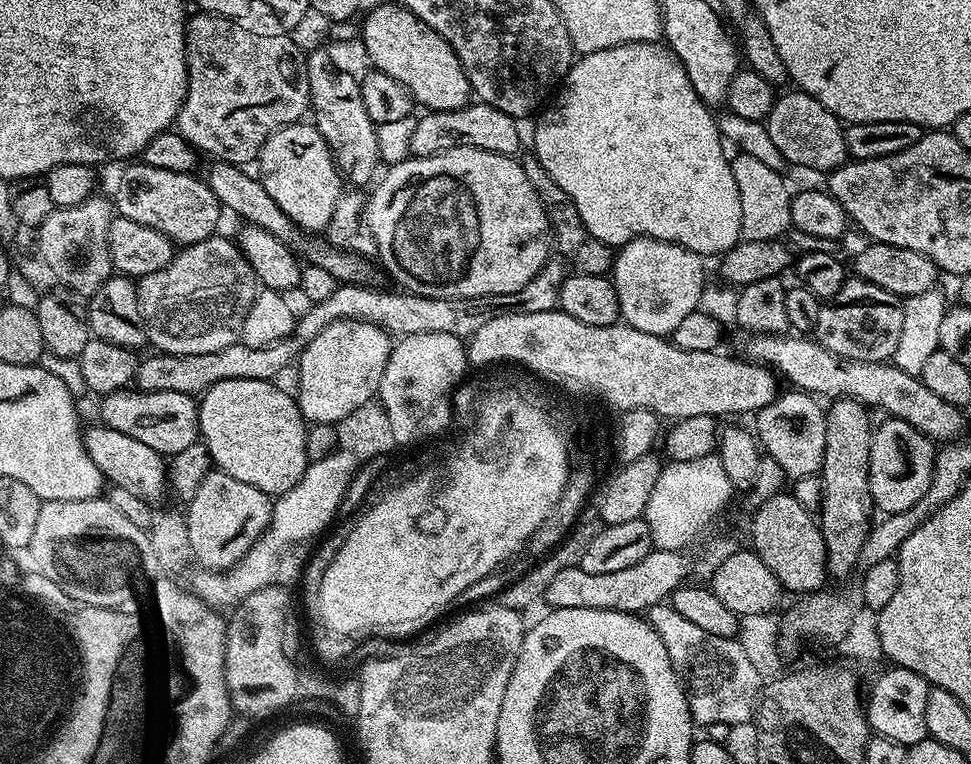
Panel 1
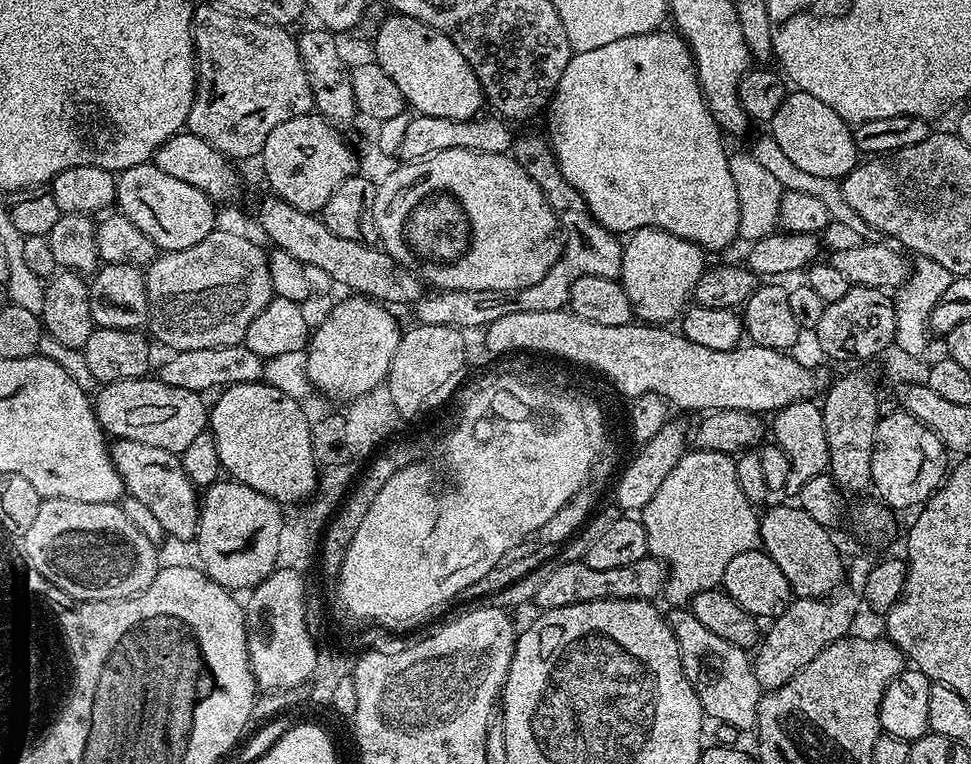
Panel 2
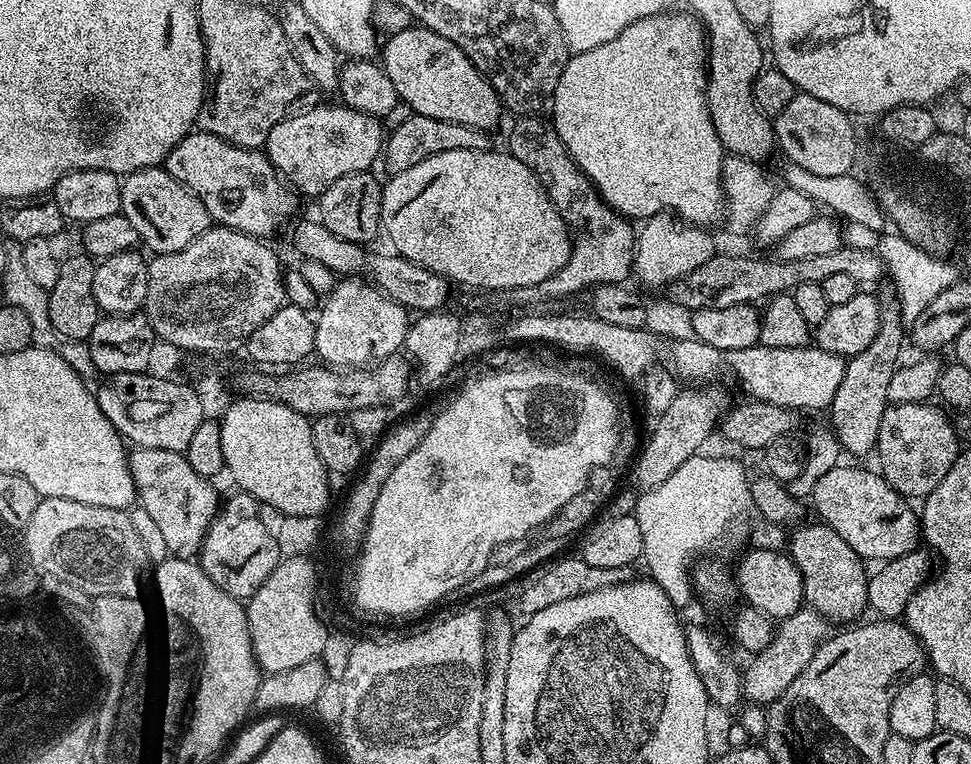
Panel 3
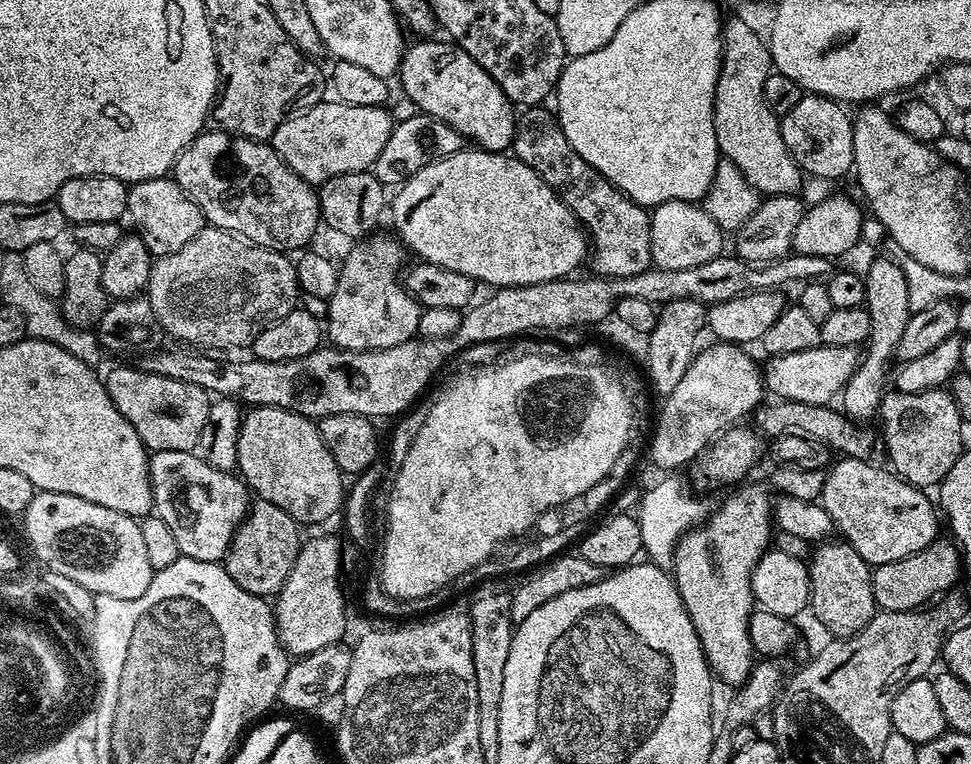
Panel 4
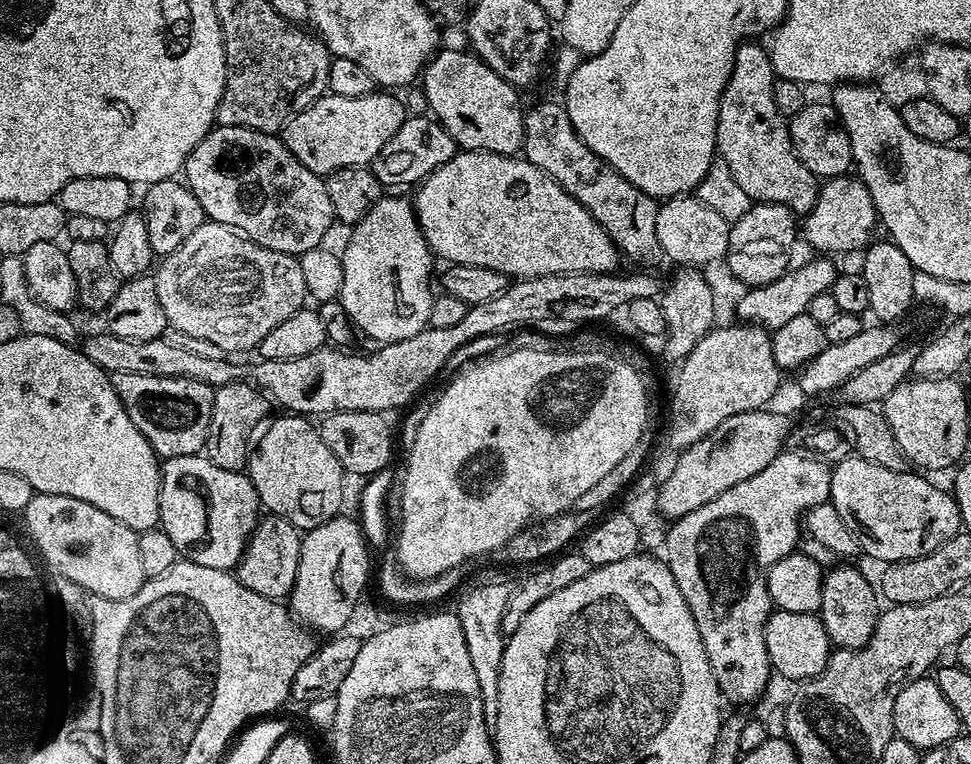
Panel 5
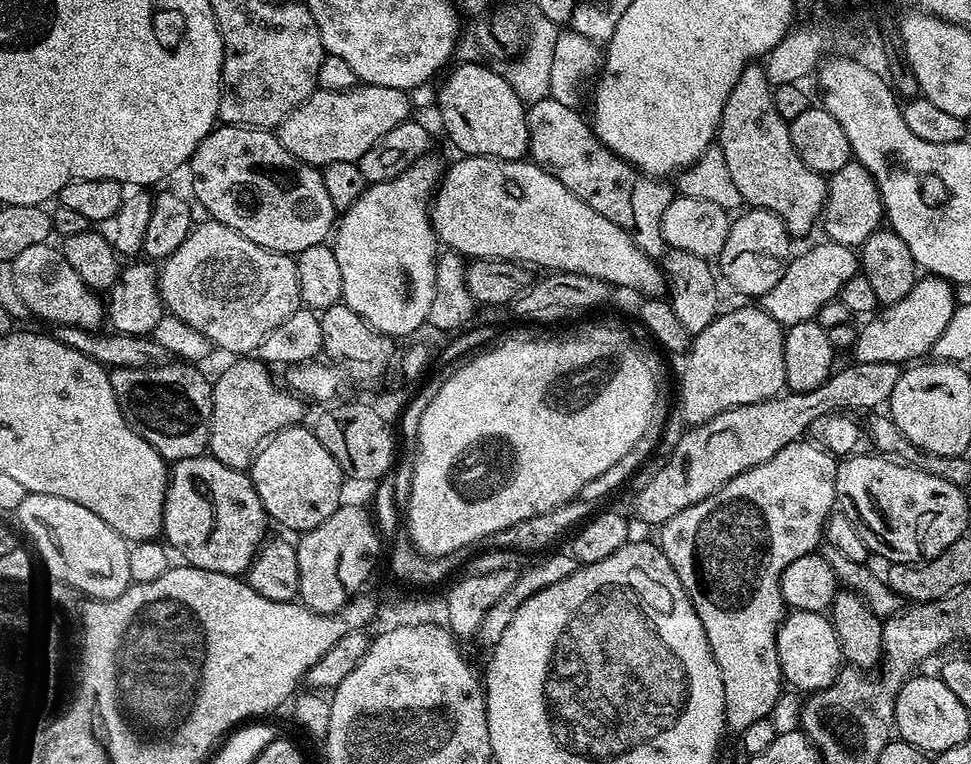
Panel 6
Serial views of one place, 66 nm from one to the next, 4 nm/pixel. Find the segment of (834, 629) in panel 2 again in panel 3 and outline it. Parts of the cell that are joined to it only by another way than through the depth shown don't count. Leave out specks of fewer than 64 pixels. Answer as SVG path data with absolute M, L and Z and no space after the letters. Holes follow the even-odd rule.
M807 606L779 621L772 633L770 646L755 653L749 659L752 661L742 668L743 699L745 696L752 706L767 706L782 698L782 694L786 694L786 686L790 686L790 682L794 682L794 678L810 666L810 658L814 658L817 647L824 643L829 632L829 621Z

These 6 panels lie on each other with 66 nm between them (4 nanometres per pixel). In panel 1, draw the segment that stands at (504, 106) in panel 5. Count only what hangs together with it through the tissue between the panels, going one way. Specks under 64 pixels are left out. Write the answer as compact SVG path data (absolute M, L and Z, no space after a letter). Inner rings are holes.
M398 2L380 4L365 20L362 20L362 39L369 54L369 62L375 71L390 74L394 82L406 86L421 109L430 112L458 110L469 103L472 87L458 62L458 54L422 18L410 14Z

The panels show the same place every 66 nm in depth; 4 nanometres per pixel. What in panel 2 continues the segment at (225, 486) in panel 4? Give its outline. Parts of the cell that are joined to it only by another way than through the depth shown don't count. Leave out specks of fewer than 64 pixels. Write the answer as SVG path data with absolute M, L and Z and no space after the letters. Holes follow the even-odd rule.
M113 439L110 444L112 461L124 483L127 495L138 498L158 518L162 530L176 540L191 541L196 534L196 523L200 517L198 489L190 482L180 465L180 457L170 450L158 446L146 446L146 442Z

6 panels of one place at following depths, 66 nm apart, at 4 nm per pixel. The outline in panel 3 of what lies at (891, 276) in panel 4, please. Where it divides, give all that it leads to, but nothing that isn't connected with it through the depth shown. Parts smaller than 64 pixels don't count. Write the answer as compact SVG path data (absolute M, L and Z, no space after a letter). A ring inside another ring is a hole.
M885 299L880 306L880 325L878 335L862 354L851 357L845 363L842 383L834 394L834 402L830 409L832 415L831 431L845 453L852 456L864 456L873 451L878 438L878 426L882 426L882 414L888 409L889 402L886 390L890 386L890 378L894 378L901 363L900 347L906 344L906 325L900 316L900 306L895 299Z

